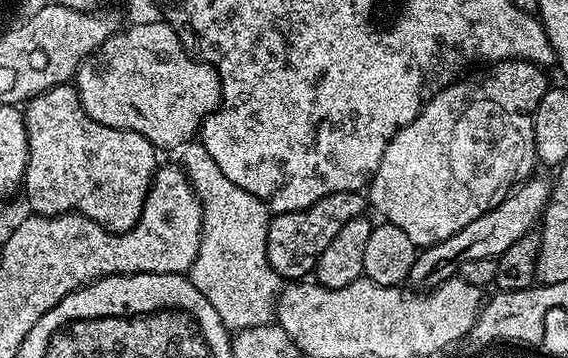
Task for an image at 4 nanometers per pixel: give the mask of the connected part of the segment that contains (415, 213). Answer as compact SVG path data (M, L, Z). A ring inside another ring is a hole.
M508 60L506 62L496 62L490 67L491 75L484 82L463 82L464 80L456 80L447 86L444 90L437 91L423 105L420 114L411 121L405 128L401 128L391 138L391 143L385 148L385 156L381 156L381 164L372 174L369 183L369 206L372 211L376 210L382 221L392 222L397 228L401 228L401 232L405 232L405 236L409 236L409 240L413 240L413 244L417 248L424 246L432 246L441 240L449 240L449 236L453 236L453 232L461 232L461 228L465 228L465 224L470 224L472 220L477 220L477 216L485 216L485 212L489 212L497 204L501 204L501 200L507 197L520 182L532 177L534 166L537 166L535 156L535 113L537 112L537 104L541 104L541 96L545 96L545 92L549 89L549 82L540 67L522 60Z

